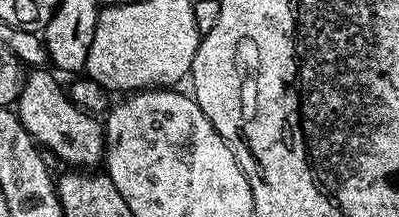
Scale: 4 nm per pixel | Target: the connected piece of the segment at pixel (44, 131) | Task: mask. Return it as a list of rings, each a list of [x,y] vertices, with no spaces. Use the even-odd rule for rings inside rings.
[[[34,69],[22,80],[22,89],[18,92],[16,110],[18,119],[28,129],[39,148],[51,151],[58,159],[70,163],[74,169],[94,169],[103,162],[106,153],[104,127],[86,111],[81,111],[66,96],[66,91],[49,75],[49,70]]]

